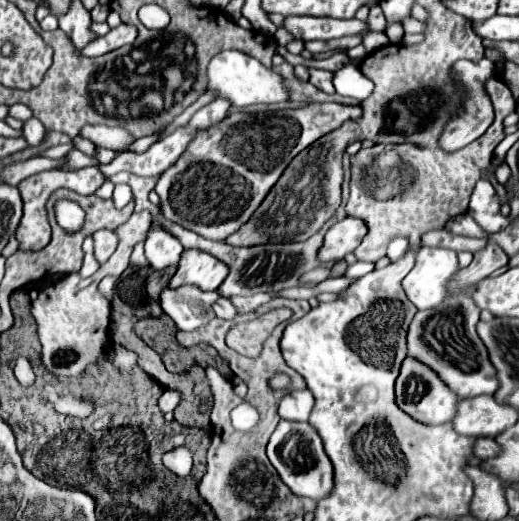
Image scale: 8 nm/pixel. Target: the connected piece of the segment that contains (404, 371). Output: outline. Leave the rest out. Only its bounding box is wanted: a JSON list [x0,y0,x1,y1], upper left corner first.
[395,359,459,417]

